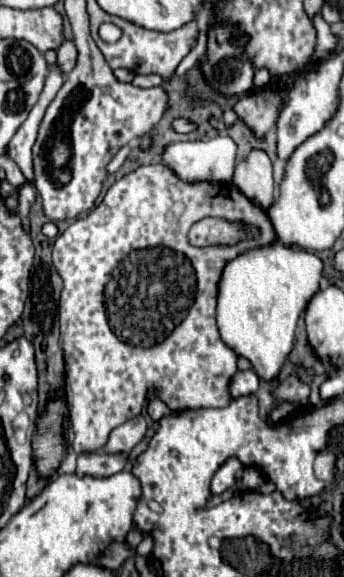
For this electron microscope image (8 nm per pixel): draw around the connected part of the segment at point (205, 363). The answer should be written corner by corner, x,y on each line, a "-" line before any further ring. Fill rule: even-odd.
148,165
140,167
122,179
118,179
104,195
100,205
92,209
88,215
76,219
62,235
58,235
54,247
52,247
52,261
56,271
60,273
64,281
64,289
58,300
58,317
60,323
60,337
62,337
62,347
64,347
64,361
66,361
66,389
68,389
68,405
70,405
70,391
72,391
72,409
70,409
70,427
72,427
72,449
74,453
86,453
86,451
98,451
106,445
108,435
112,429
118,425
134,419
136,415
142,413
146,403
150,401
150,393
164,401
170,409
198,409
198,407
226,407
230,403
230,393
228,385
232,375
238,371
236,369
236,359
238,355
224,345
220,339
220,333
216,329
216,293
218,293
218,281
222,275
224,265
234,259
236,255
252,249
252,247
262,247
264,243
274,241
274,227
268,219
268,215
256,207
248,197
244,197
232,183
184,183
176,179
174,171
168,169
166,165
-
204,217
220,217
230,223
242,223
248,227
256,227
258,235
250,239
242,239
234,245
212,245
212,247
194,247
188,241
188,231
194,223
198,223

